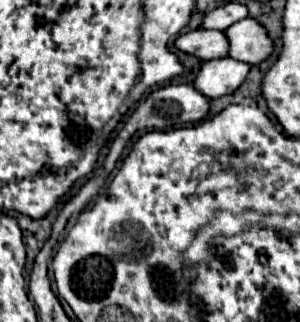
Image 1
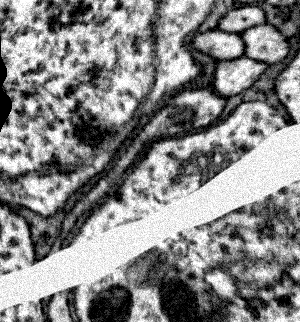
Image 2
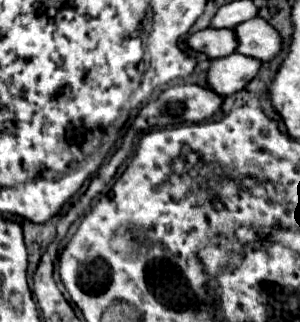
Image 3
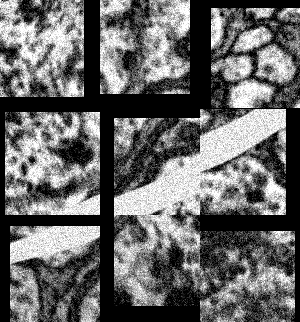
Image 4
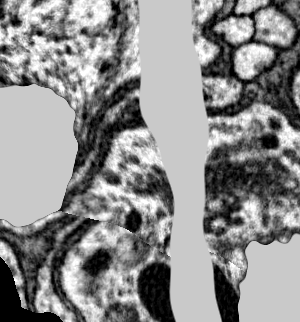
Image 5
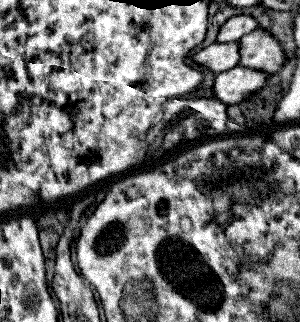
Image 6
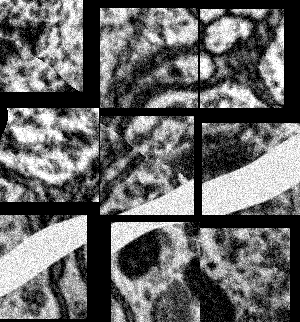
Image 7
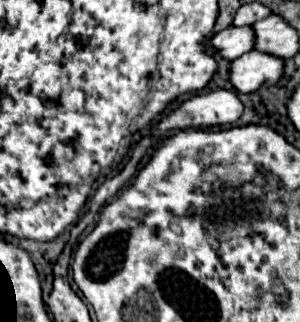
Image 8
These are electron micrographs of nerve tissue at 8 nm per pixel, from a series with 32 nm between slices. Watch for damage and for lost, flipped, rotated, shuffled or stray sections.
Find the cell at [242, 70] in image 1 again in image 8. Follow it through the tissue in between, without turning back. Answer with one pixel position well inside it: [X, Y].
[253, 71]

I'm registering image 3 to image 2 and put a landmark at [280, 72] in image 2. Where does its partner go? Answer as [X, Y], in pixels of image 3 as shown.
[270, 73]

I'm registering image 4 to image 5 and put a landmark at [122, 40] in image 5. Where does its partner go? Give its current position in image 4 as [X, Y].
[145, 38]

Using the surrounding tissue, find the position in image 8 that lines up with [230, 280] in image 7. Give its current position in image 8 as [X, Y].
[215, 277]

